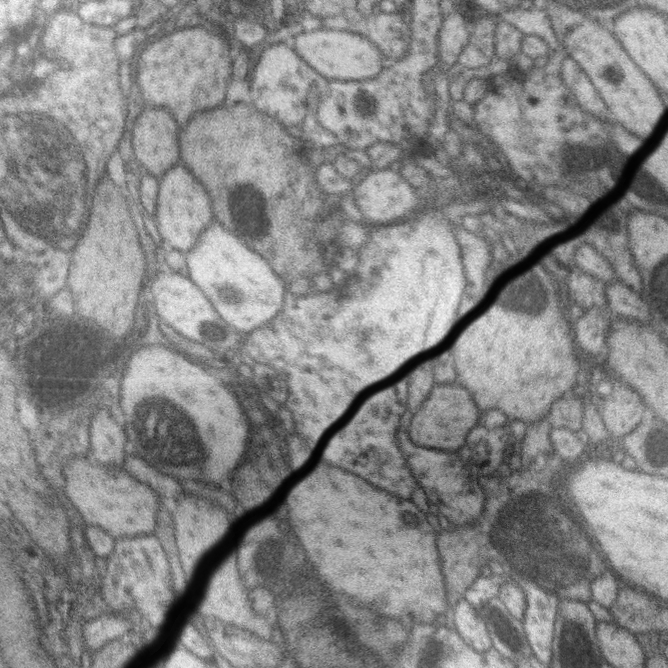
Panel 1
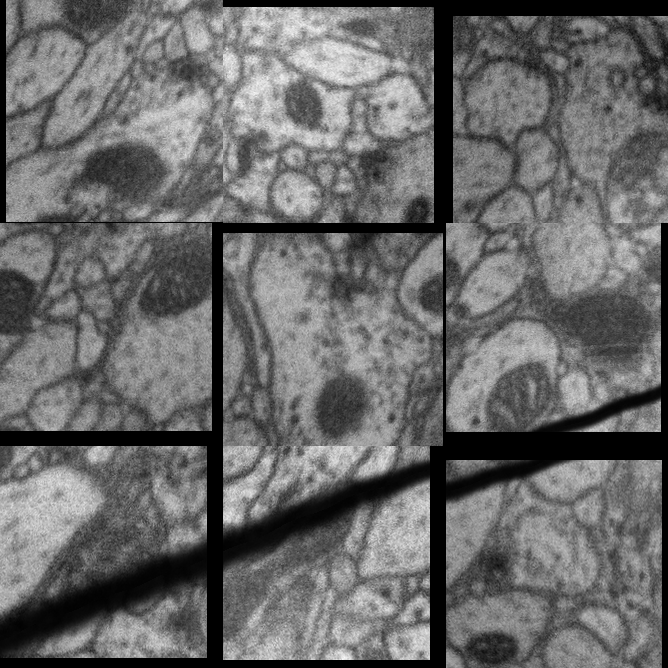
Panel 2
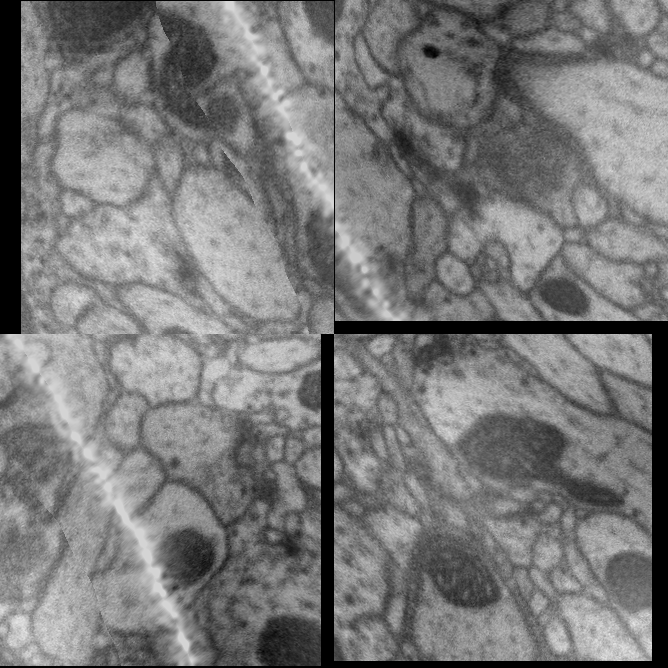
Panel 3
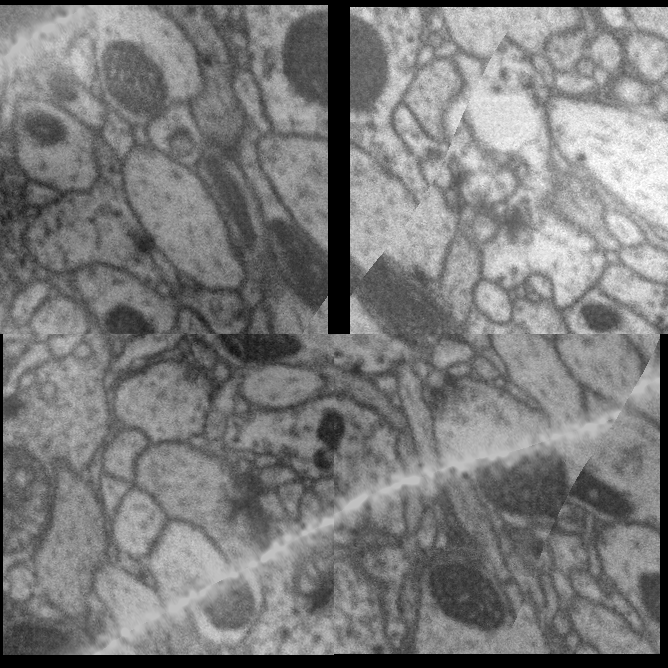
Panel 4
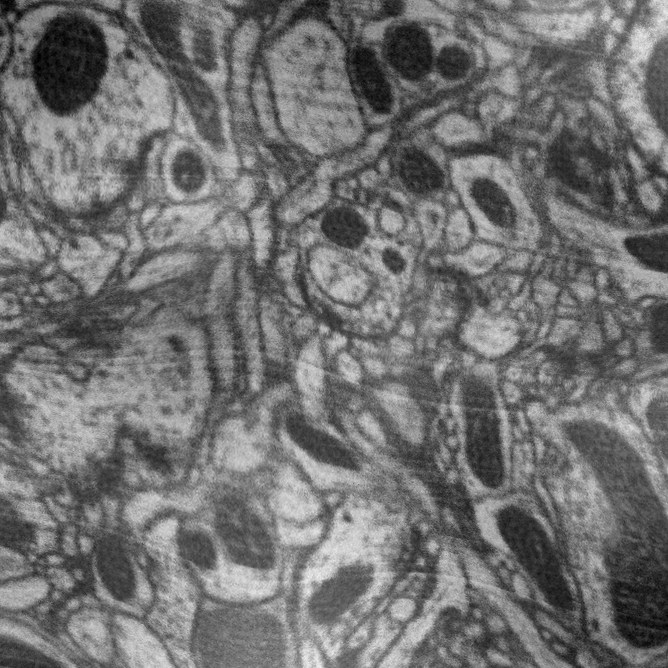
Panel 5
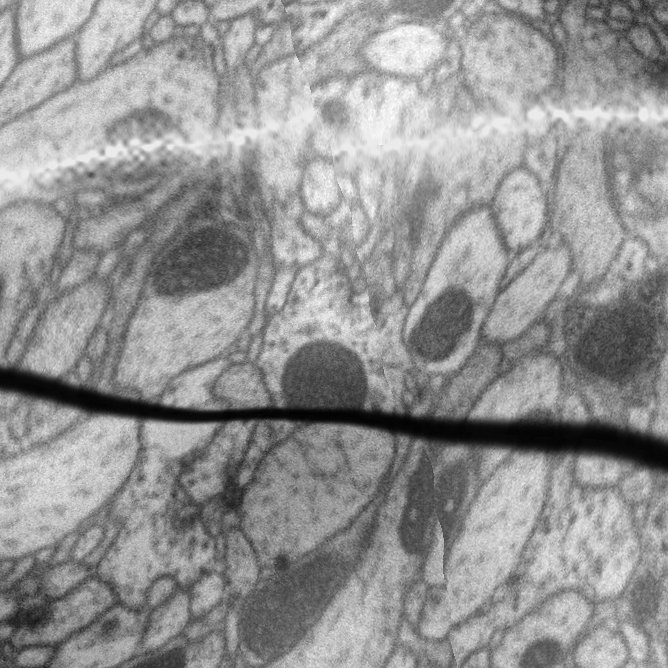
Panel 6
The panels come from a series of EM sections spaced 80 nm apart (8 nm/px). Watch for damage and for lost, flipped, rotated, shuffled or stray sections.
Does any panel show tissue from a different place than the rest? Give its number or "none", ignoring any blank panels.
5

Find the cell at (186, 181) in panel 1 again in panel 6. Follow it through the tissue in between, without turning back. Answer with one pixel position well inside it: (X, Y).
(520, 210)

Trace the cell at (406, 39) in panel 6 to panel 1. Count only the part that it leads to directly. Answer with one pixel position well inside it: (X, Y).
(330, 54)

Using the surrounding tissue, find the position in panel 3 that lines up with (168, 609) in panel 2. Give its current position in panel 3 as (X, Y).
(435, 293)

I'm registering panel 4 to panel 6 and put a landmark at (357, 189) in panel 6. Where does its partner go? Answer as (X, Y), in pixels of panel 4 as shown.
(301, 489)

